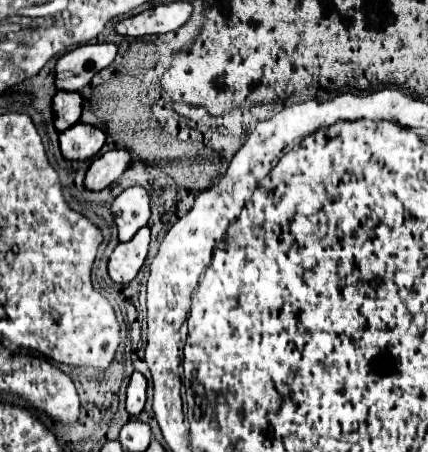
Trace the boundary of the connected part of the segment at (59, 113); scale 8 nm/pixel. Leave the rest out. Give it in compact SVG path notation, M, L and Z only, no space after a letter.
M59 91L53 97L53 115L55 115L55 127L57 131L65 131L73 127L83 111L83 97L79 93L65 93Z

